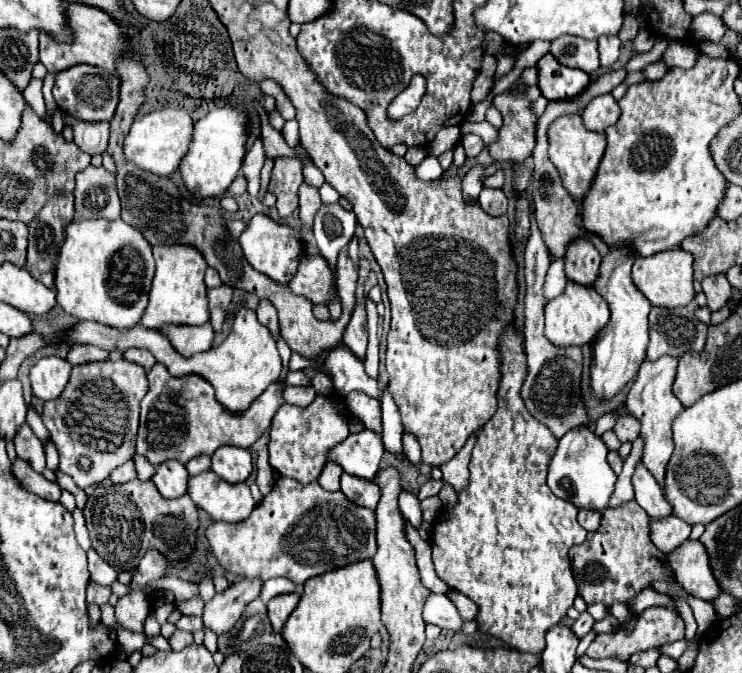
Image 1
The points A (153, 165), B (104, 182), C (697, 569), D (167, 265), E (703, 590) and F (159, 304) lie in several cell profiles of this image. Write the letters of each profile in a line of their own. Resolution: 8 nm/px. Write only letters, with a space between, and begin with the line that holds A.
A
B
C E
D F

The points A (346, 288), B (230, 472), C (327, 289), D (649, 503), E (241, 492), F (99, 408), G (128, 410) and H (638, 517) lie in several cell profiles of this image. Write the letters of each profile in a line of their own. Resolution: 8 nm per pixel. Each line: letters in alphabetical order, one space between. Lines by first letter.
A
B
C
D
E
F G
H

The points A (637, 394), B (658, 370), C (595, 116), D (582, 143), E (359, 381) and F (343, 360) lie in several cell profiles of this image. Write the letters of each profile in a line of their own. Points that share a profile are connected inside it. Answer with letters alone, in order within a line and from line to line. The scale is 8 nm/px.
A B
C
D
E F

